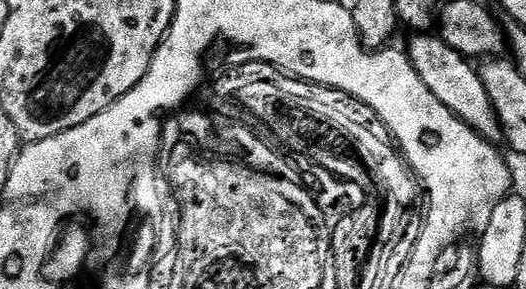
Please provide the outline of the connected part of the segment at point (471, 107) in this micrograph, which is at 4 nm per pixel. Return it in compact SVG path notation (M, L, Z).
M417 33L412 38L407 46L407 54L409 64L415 73L419 73L419 81L423 81L423 85L427 85L427 89L431 89L431 93L435 93L435 97L439 97L439 101L443 101L443 105L447 105L447 109L451 109L451 113L455 113L455 117L464 121L472 131L478 131L494 145L500 144L503 139L501 122L491 105L491 97L487 97L480 70L442 41L440 34Z

